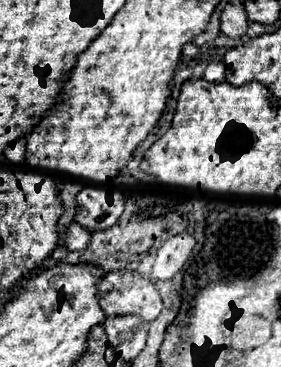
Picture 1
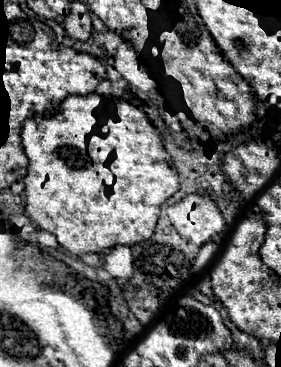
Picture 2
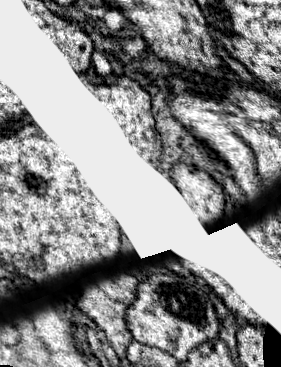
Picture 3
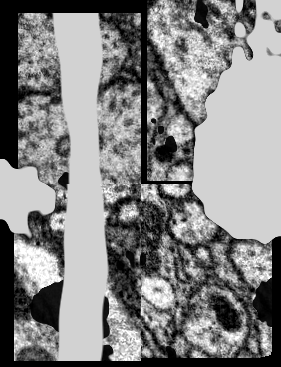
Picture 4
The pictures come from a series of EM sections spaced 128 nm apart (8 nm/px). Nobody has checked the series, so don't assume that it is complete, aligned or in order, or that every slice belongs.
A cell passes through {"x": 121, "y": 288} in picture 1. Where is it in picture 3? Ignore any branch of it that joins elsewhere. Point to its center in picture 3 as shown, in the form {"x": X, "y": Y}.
{"x": 169, "y": 315}

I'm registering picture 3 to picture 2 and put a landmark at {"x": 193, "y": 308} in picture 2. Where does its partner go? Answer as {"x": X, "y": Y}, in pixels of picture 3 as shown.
{"x": 163, "y": 281}

